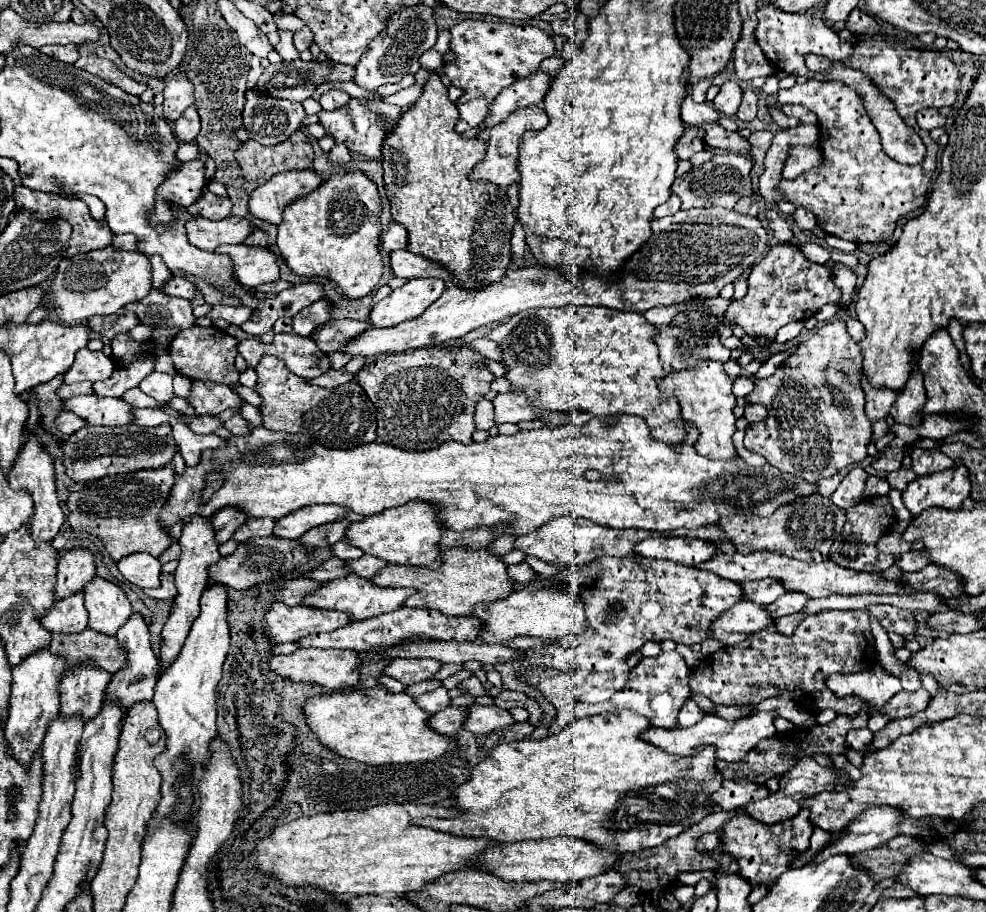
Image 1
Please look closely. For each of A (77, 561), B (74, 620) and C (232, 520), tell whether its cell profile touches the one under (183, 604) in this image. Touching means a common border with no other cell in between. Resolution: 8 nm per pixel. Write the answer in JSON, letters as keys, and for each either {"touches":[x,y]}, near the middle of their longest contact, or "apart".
{"A":"apart","B":"apart","C":{"touches":[212,532]}}

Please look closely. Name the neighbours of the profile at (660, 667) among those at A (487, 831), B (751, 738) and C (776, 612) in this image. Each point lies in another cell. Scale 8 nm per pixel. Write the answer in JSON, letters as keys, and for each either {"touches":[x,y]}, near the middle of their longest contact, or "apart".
{"A":{"touches":[639,715]},"B":{"touches":[663,727]},"C":"apart"}

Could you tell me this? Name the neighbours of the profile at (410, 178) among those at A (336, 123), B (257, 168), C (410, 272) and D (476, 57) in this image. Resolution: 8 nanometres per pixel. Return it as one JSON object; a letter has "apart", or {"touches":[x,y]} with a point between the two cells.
{"A":{"touches":[389,134]},"B":"apart","C":{"touches":[432,261]},"D":{"touches":[456,119]}}

